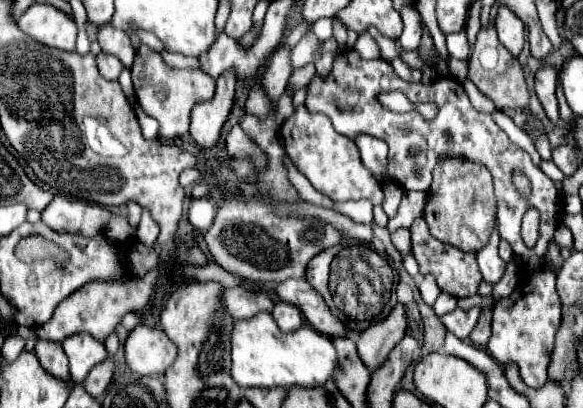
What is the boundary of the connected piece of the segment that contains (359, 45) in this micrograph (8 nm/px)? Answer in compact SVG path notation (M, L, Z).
M361 33L359 39L355 41L353 49L363 57L363 59L379 59L379 47L377 43L367 35L367 33Z

